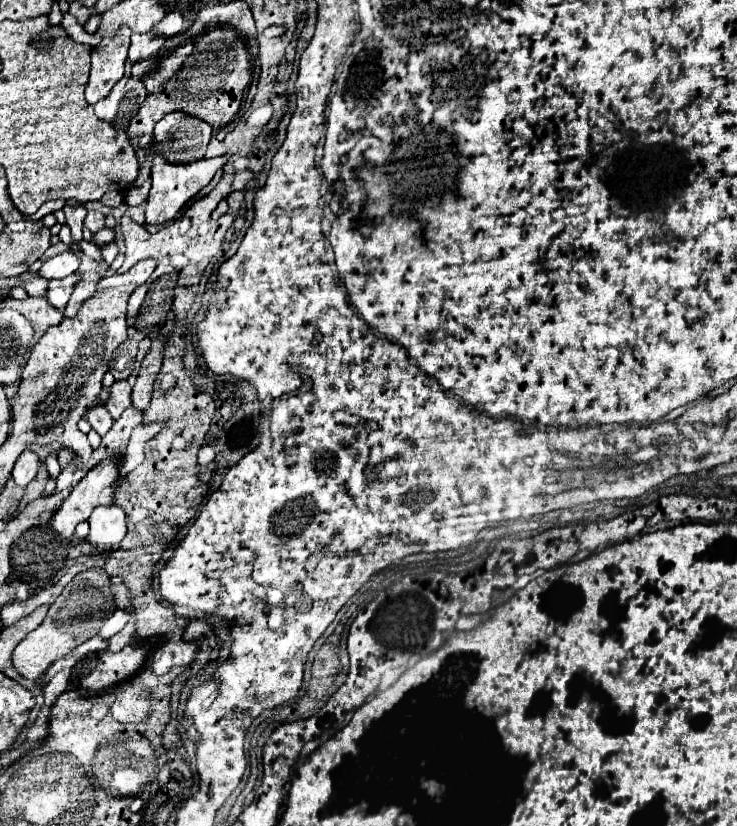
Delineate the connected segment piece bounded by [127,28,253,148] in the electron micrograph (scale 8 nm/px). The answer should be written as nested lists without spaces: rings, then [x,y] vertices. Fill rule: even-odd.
[[[209,28],[209,32],[197,36],[197,40],[193,42],[193,52],[187,56],[187,60],[175,72],[175,76],[167,80],[163,88],[145,98],[145,104],[141,104],[141,108],[133,116],[127,132],[135,134],[141,146],[147,148],[153,140],[153,126],[165,114],[177,110],[205,120],[215,130],[227,126],[239,112],[243,92],[251,82],[251,70],[253,64],[249,60],[245,38],[239,32],[233,32],[233,28]],[[177,80],[181,86],[177,86]],[[181,88],[183,92],[179,94],[165,94],[169,90],[181,90]]]

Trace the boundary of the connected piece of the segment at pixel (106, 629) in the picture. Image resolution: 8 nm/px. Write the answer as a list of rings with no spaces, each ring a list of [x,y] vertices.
[[[115,610],[113,616],[111,616],[111,618],[105,622],[105,626],[101,628],[99,636],[101,636],[101,638],[111,638],[111,636],[117,634],[127,622],[129,622],[129,612],[125,612],[125,610]]]

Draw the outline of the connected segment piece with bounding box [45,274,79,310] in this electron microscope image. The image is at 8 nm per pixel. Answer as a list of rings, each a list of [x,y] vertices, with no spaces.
[[[71,274],[67,278],[61,278],[61,280],[49,280],[49,290],[47,290],[47,300],[57,308],[57,310],[65,310],[67,306],[67,300],[73,292],[73,284],[77,284],[79,276],[77,274]]]

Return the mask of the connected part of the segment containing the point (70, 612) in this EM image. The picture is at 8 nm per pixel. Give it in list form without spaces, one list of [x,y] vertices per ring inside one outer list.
[[[93,568],[87,572],[77,574],[61,592],[61,596],[51,604],[45,620],[41,622],[41,626],[37,626],[37,630],[33,630],[29,636],[25,636],[25,640],[13,650],[13,666],[15,670],[35,682],[37,678],[41,678],[47,668],[57,662],[59,658],[69,656],[79,644],[83,644],[85,640],[93,638],[99,628],[101,622],[115,610],[115,602],[113,602],[113,592],[111,592],[111,580],[107,576],[107,572],[103,568]]]

